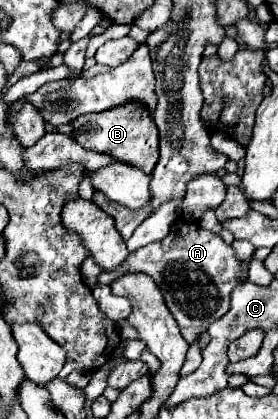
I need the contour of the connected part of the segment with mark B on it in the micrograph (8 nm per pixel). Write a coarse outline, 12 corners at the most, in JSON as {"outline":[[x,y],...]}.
{"outline":[[144,105],[88,113],[76,143],[152,173],[158,129]]}

